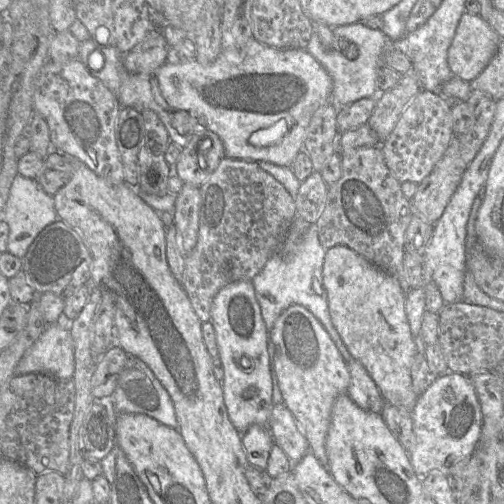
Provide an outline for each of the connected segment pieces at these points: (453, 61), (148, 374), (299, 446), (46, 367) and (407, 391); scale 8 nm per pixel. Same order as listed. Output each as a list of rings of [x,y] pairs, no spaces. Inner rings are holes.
[[[464,12],[448,49],[449,68],[456,77],[471,82],[492,59],[501,39],[479,14]]]
[[[128,357],[128,362],[119,376],[116,389],[108,400],[116,414],[145,414],[163,425],[178,429],[175,408],[169,393],[151,369],[140,359]]]
[[[284,403],[272,407],[268,430],[292,463],[300,461],[310,451],[309,443],[291,411]]]
[[[48,324],[19,360],[15,374],[45,373],[67,380],[72,379],[74,371],[74,343],[70,331]]]
[[[345,245],[326,249],[322,274],[332,324],[351,357],[363,365],[386,402],[412,413],[419,397],[413,390],[411,378],[417,349],[405,311],[406,293],[393,276]]]

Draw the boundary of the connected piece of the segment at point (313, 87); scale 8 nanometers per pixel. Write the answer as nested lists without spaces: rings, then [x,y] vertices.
[[[91,38],[80,42],[79,45],[78,59],[94,77],[102,81],[117,97],[120,105],[122,107],[133,107],[138,110],[149,109],[154,111],[166,127],[170,141],[175,143],[180,149],[184,148],[191,141],[193,136],[203,136],[205,132],[211,131],[221,139],[224,146],[225,157],[240,160],[252,160],[255,162],[268,161],[279,166],[287,166],[291,168],[294,158],[298,152],[303,149],[304,138],[311,116],[321,105],[325,105],[331,101],[333,89],[332,79],[324,67],[308,51],[306,51],[306,49],[277,49],[262,44],[253,38],[246,45],[245,58],[239,64],[231,63],[221,52],[218,57],[208,65],[203,65],[197,60],[185,63],[167,60],[153,72],[141,74],[129,73],[124,68],[123,56],[124,54],[122,54],[117,48],[102,46]]]

